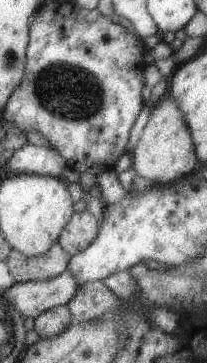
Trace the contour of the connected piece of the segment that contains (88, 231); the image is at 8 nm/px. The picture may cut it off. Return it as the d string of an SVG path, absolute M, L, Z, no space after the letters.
M89 211L76 212L61 231L58 243L70 256L85 250L97 238L100 223Z

